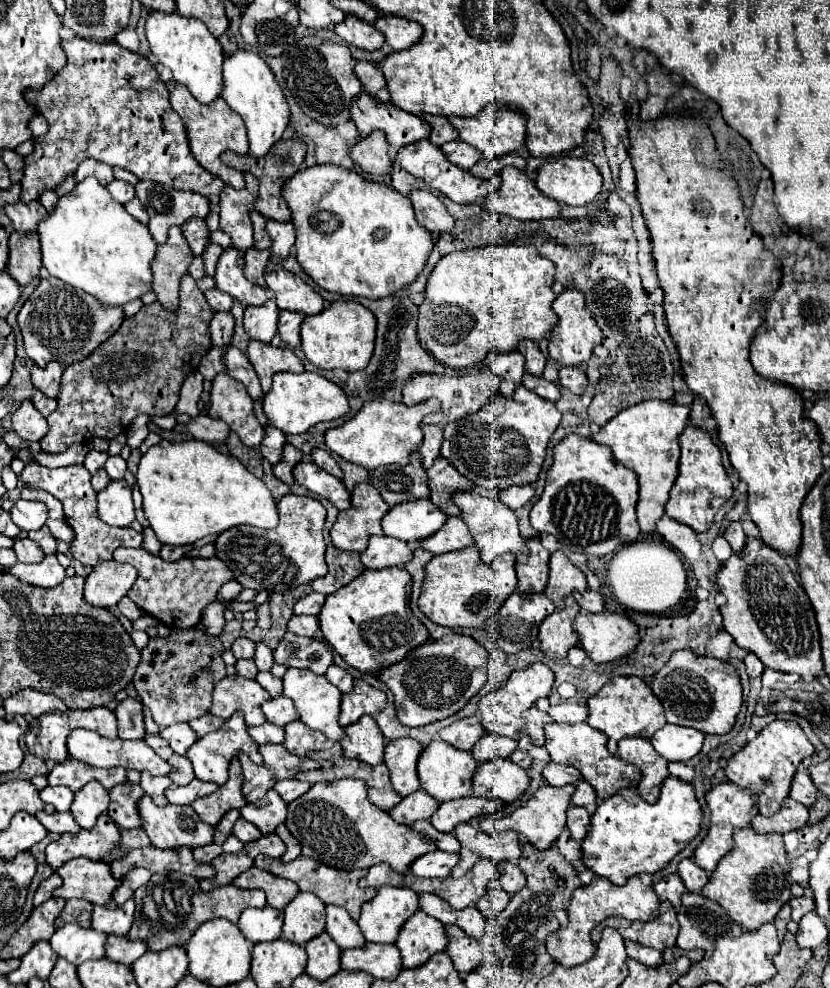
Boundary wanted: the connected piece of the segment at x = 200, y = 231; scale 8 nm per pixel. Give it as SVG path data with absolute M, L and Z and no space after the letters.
M192 218L192 220L188 220L182 226L182 232L184 232L184 236L186 236L192 252L196 256L200 256L206 250L208 242L210 242L210 230L208 230L204 218Z

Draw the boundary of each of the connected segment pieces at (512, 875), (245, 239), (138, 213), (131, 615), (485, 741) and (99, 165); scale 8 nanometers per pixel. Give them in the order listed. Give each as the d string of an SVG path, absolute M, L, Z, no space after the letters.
M502 862L498 864L498 870L500 870L500 882L502 882L502 888L514 896L516 892L520 892L524 886L526 886L526 874L512 862Z
M244 174L244 178L244 190L226 186L220 194L220 228L230 234L232 246L236 246L238 250L248 250L254 246L250 210L258 196L258 180L252 174Z
M134 198L134 200L130 200L130 202L126 202L124 204L124 208L136 218L136 220L140 220L142 224L148 224L148 212L142 208L142 204L140 204L140 200L138 198Z
M126 596L118 602L118 608L120 608L120 612L122 612L128 620L132 620L132 622L134 622L136 618L140 618L140 616L142 616L142 610L140 610L138 606L134 606Z
M486 732L474 746L472 756L476 762L488 762L488 760L496 760L496 758L508 758L514 750L516 750L518 742L506 736L496 736L492 732Z
M84 160L84 162L78 166L78 170L74 172L76 182L82 182L86 176L96 176L102 186L108 186L108 184L114 180L112 168L106 166L104 162L98 162L98 160Z

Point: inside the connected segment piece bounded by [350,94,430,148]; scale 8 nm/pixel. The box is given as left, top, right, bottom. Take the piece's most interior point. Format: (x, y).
(401, 128)

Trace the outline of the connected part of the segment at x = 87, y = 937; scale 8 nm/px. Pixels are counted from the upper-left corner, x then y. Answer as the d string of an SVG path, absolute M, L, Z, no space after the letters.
M66 924L58 928L50 938L52 950L60 958L66 958L76 966L80 966L86 960L104 958L104 942L106 942L104 934L92 928L80 928L74 924Z

